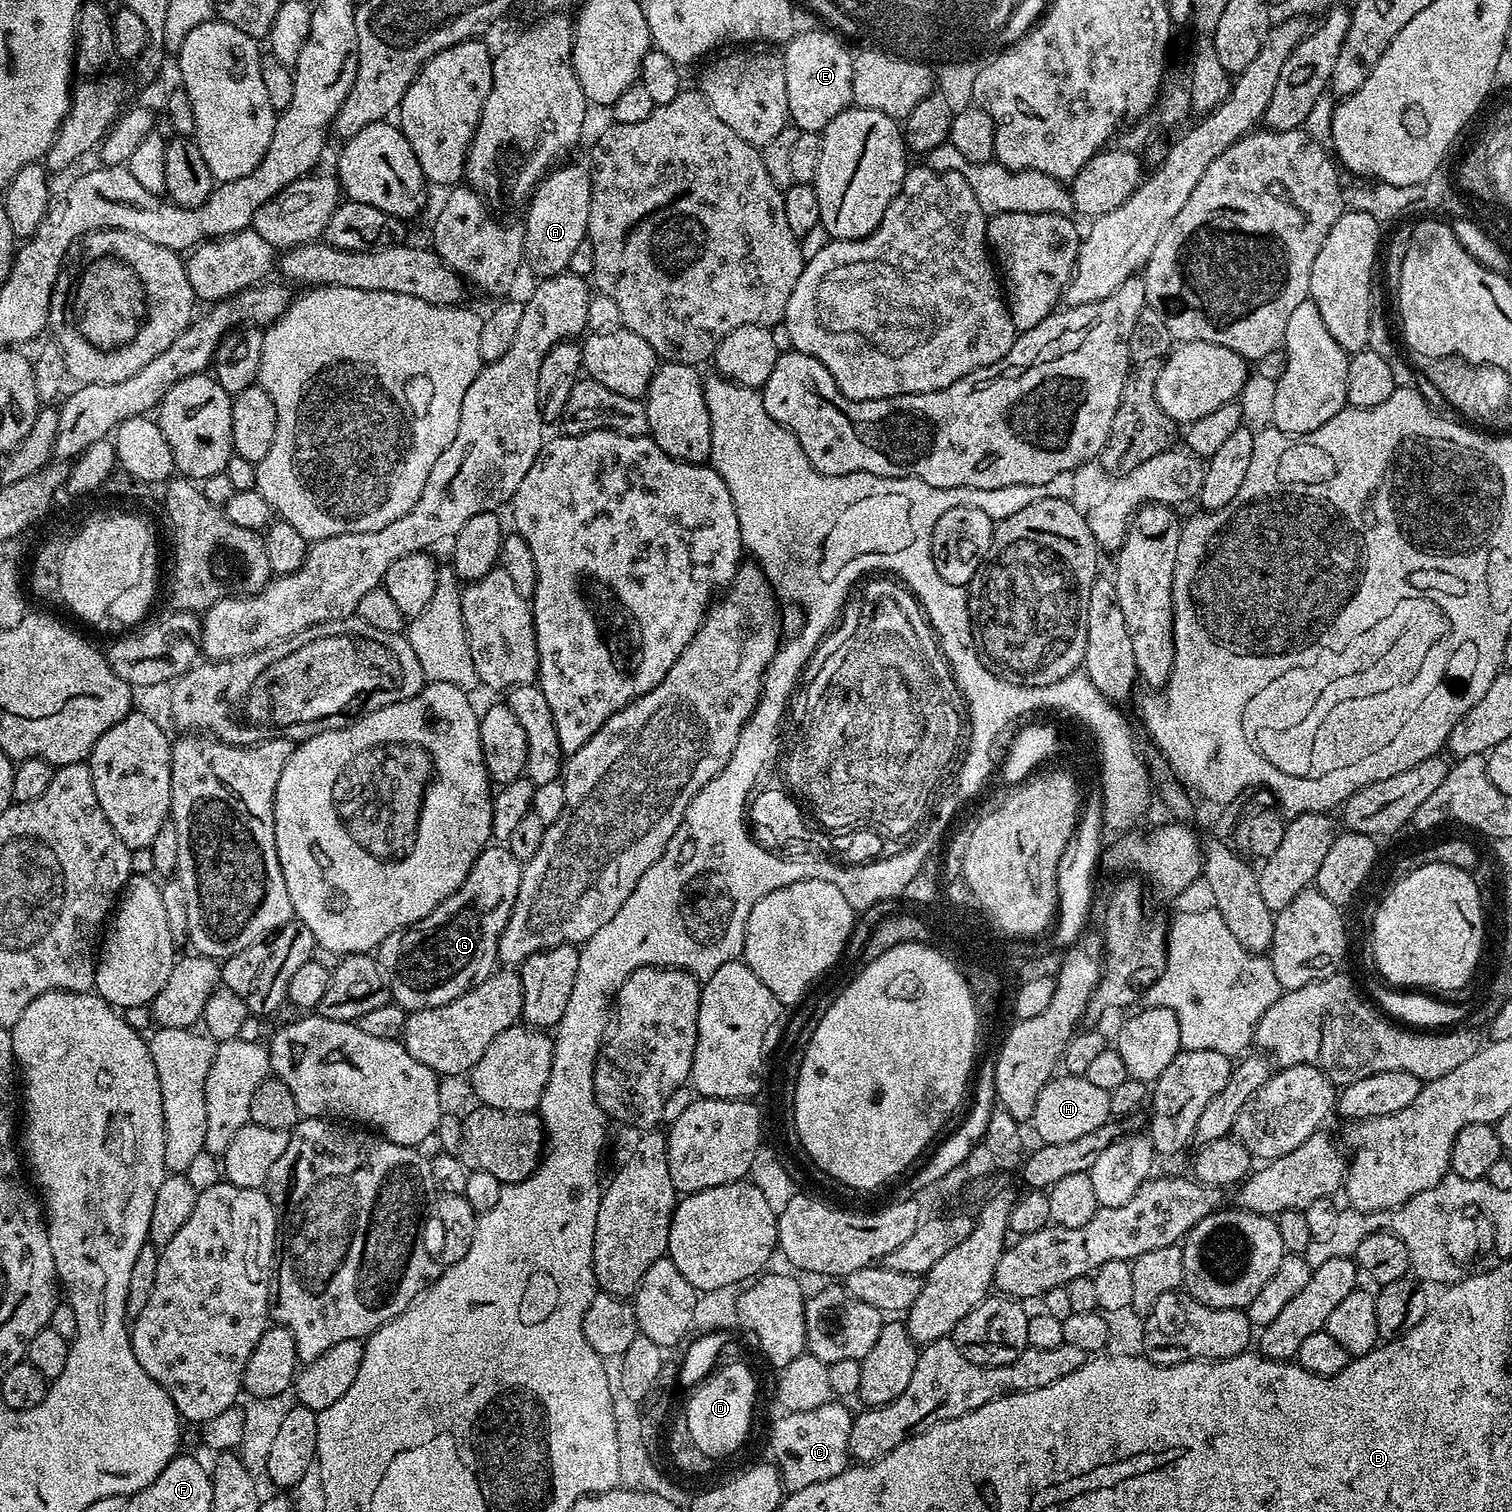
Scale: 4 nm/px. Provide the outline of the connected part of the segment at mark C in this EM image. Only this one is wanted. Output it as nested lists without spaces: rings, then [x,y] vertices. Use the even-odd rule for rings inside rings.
[[[829,1402],[818,1406],[818,1410],[784,1412],[781,1420],[773,1422],[768,1444],[776,1455],[774,1463],[788,1492],[826,1482],[849,1467],[848,1442],[853,1413],[840,1404],[843,1403]]]

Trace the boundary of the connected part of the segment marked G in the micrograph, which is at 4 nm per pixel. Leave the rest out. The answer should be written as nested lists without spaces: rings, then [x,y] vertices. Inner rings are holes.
[[[489,846],[480,853],[472,864],[470,874],[462,882],[462,886],[454,894],[450,894],[442,903],[434,910],[430,910],[430,914],[426,914],[426,918],[422,918],[413,924],[407,924],[405,928],[400,928],[394,934],[390,934],[378,949],[378,959],[380,969],[384,971],[388,977],[388,990],[391,999],[395,1003],[400,1004],[405,1010],[415,1010],[418,1008],[433,1008],[434,1006],[446,1006],[446,1002],[454,1002],[454,998],[458,998],[462,994],[466,994],[474,986],[478,986],[482,982],[486,982],[486,978],[497,971],[498,968],[498,946],[500,945],[500,936],[504,933],[504,928],[508,924],[508,919],[512,913],[512,907],[516,905],[516,899],[520,893],[520,874],[522,871],[521,861],[514,858],[514,854],[506,846]]]

